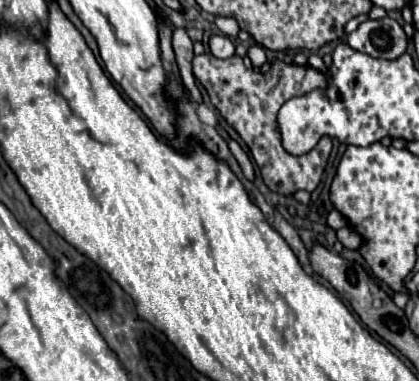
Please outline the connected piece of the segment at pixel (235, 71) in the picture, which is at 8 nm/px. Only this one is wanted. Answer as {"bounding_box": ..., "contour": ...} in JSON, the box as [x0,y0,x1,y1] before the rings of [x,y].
{"bounding_box":[193,54,332,196],"contour":[[[201,54],[193,58],[195,78],[207,90],[211,104],[219,110],[219,114],[227,120],[227,124],[231,124],[239,132],[243,142],[249,146],[267,188],[283,196],[293,196],[297,190],[313,192],[321,182],[327,158],[331,154],[332,140],[321,138],[317,146],[303,156],[289,154],[281,144],[281,132],[277,126],[277,110],[295,96],[307,94],[315,88],[323,90],[327,86],[327,78],[323,72],[311,66],[285,64],[283,60],[273,60],[269,72],[261,74],[261,72],[249,70],[239,56],[219,60],[211,54]]]}

